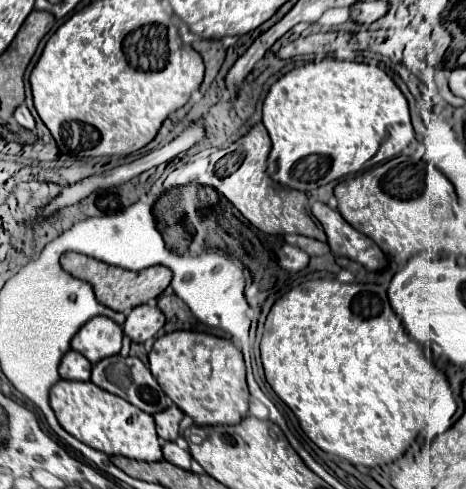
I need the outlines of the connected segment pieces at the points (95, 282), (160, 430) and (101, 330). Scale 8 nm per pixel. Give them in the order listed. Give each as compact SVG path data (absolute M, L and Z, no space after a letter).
M81 253L61 255L61 267L69 275L73 275L81 281L87 281L93 287L93 293L99 299L99 303L103 303L105 307L109 307L113 311L129 311L137 305L143 305L149 299L159 297L167 289L167 285L171 283L171 269L167 269L163 265L147 267L143 271L127 271L127 269L121 269L121 267L105 265L103 261L97 261L93 257L85 257Z
M173 405L157 415L153 415L155 423L157 423L157 435L165 441L175 441L179 437L179 423L183 419L183 411Z
M93 317L71 339L71 347L91 363L117 355L121 349L123 329L109 317Z

